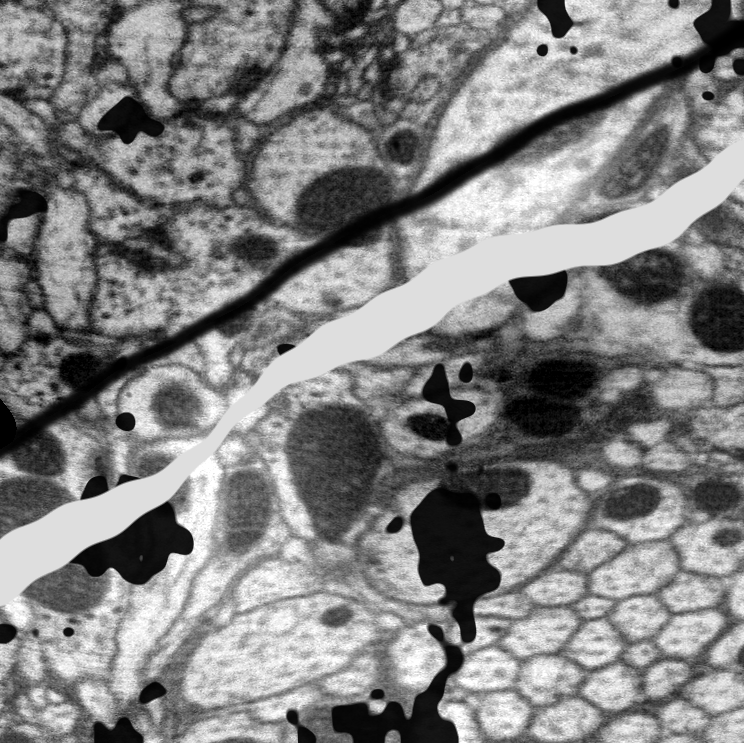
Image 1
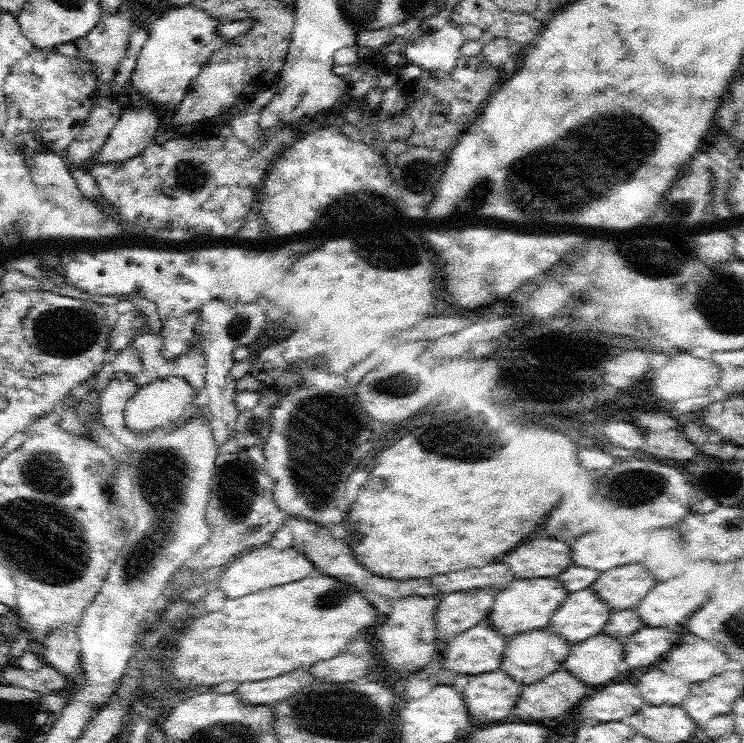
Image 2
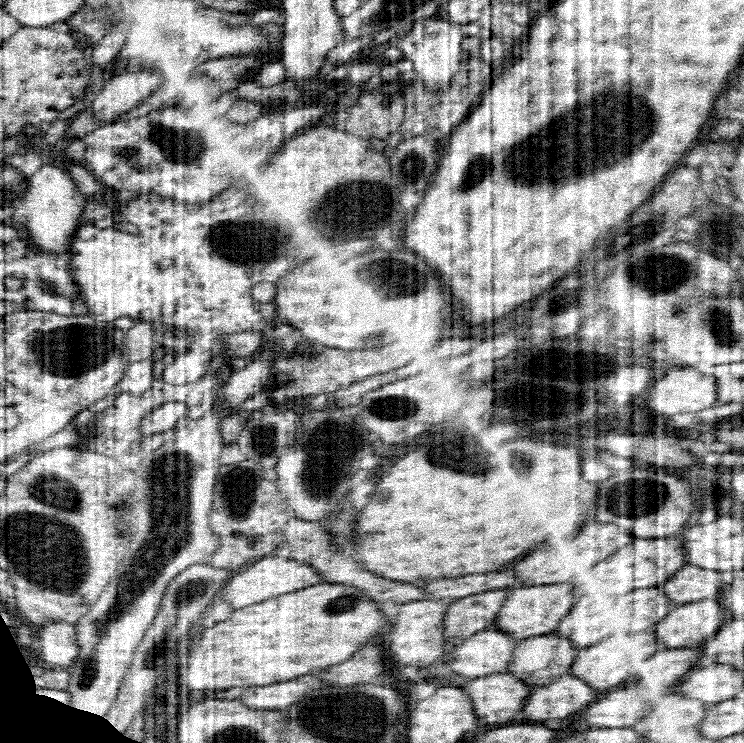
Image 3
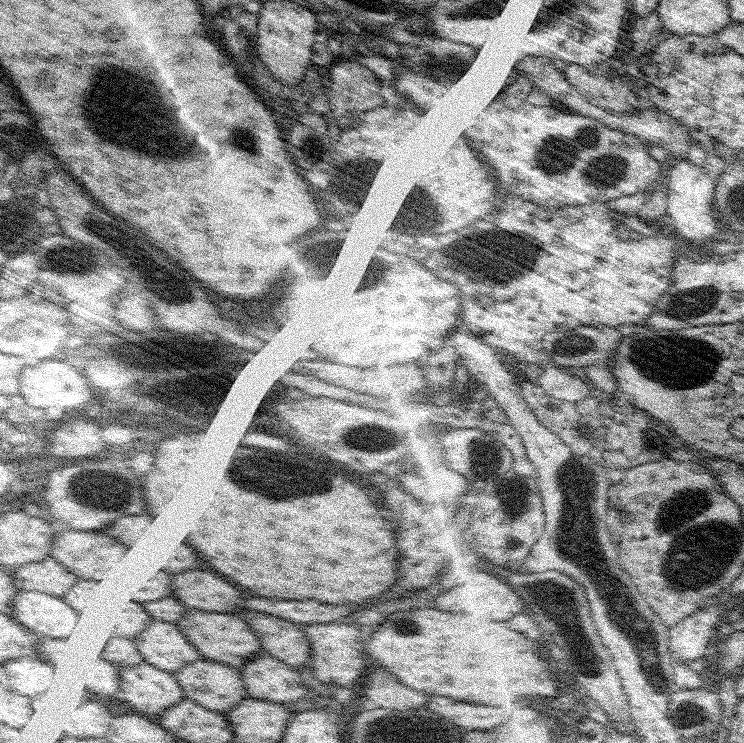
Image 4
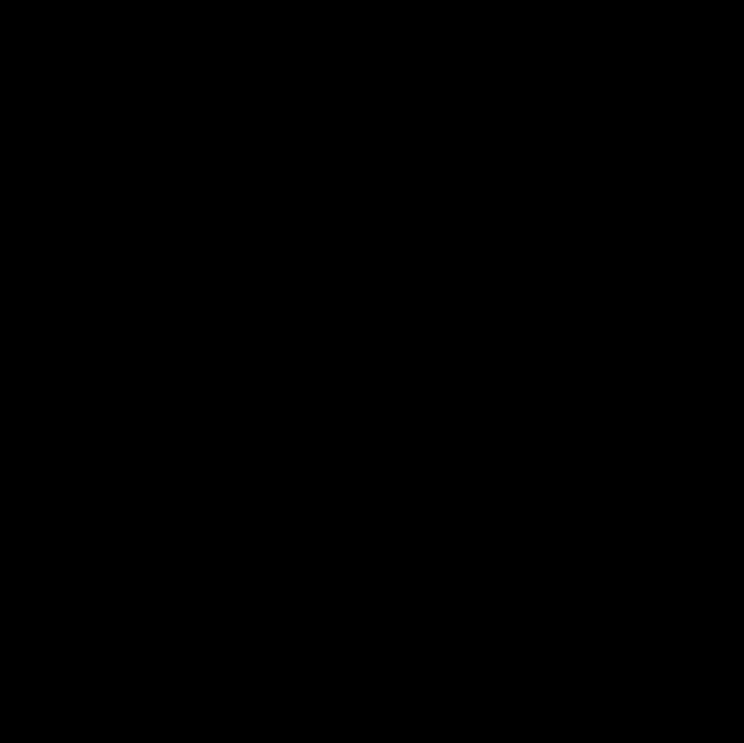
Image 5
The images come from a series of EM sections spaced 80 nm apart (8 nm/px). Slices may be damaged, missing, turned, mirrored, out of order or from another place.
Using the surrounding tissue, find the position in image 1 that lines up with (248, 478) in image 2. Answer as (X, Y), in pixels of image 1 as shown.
(256, 490)

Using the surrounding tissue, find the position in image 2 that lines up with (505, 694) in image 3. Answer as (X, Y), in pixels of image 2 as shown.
(501, 691)

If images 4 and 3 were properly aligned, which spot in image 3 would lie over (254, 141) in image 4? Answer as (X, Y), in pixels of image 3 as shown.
(472, 168)

